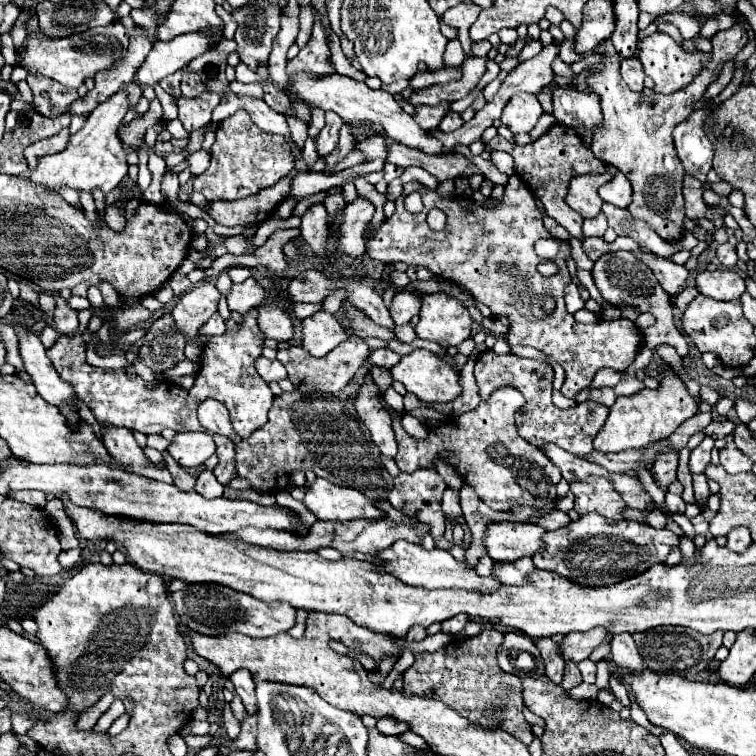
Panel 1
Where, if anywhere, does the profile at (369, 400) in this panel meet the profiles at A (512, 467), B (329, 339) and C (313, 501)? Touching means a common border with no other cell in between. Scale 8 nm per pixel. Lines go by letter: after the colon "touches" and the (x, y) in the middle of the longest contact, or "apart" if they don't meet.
A: touches (395, 439)
B: apart
C: apart

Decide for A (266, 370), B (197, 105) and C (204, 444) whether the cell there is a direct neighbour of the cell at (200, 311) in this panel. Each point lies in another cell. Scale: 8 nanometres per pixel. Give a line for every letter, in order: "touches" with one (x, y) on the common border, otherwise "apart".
A: apart
B: apart
C: apart

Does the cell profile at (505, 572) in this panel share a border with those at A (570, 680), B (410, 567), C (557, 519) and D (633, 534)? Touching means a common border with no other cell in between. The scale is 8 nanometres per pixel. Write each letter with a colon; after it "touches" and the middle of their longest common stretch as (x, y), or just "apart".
A: apart
B: touches (498, 578)
C: apart
D: touches (533, 562)

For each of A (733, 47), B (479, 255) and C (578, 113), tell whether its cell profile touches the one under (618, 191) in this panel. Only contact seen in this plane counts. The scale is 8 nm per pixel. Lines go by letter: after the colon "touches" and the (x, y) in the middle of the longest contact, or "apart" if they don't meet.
A: touches (630, 185)
B: apart
C: apart

